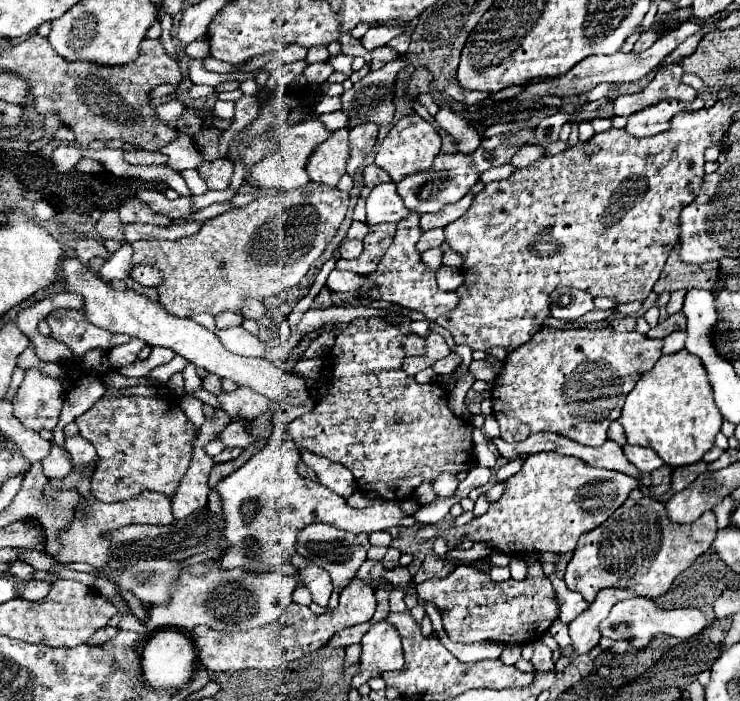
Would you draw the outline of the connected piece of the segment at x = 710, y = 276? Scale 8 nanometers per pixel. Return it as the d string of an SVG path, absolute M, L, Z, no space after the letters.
M674 248L664 264L660 280L654 284L654 292L664 294L688 288L712 290L716 286L716 280L718 280L718 262L684 264L678 258L678 248Z

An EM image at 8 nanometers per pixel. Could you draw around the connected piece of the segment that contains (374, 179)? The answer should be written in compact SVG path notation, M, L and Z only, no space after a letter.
M370 164L370 166L364 168L364 186L374 188L376 184L388 182L388 180L390 180L390 176L388 176L382 168L378 168L378 166L374 166L374 164Z

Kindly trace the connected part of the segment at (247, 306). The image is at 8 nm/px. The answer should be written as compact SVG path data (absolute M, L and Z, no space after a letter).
M246 300L244 302L244 310L242 310L242 318L252 318L252 320L260 320L260 316L264 314L264 304L260 300Z

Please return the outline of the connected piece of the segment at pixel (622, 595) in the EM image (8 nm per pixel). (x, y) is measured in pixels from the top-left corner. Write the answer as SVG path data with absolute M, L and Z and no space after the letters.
M604 588L598 592L596 600L590 604L590 608L578 616L570 624L570 638L572 638L572 654L566 656L566 666L570 666L578 656L588 654L590 648L594 648L600 642L600 632L598 624L608 616L610 608L628 598L638 598L636 592L620 590L620 588Z

